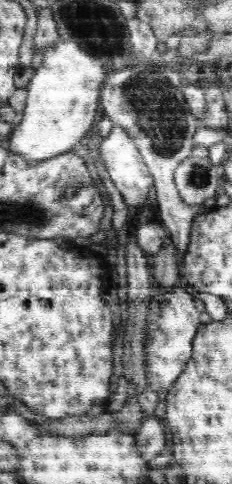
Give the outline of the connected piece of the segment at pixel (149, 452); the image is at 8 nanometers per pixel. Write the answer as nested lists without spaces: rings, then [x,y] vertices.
[[[148,416],[147,419],[144,419],[134,437],[136,437],[136,445],[140,449],[140,457],[144,457],[146,462],[154,459],[166,448],[164,423],[156,416]]]

